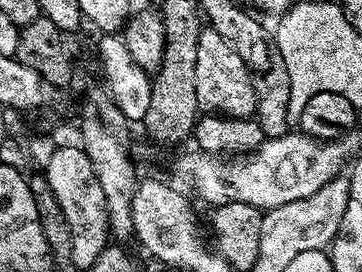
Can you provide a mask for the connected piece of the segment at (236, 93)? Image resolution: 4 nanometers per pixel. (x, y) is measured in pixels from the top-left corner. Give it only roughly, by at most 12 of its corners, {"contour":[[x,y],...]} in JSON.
{"contour":[[208,26],[198,38],[200,112],[257,115],[252,69]]}

